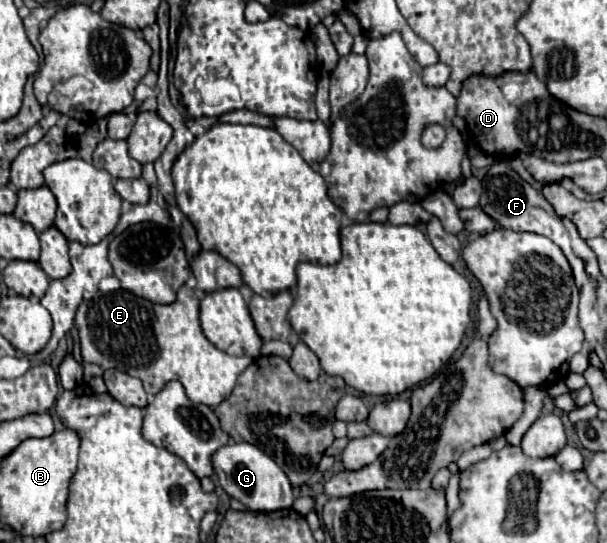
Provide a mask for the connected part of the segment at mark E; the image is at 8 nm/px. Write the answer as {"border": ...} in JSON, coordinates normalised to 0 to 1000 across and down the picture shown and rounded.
{"border":[[[310,527],[293,534],[293,552],[283,560],[254,560],[208,534],[158,541],[152,552],[138,552],[125,578],[135,667],[224,692],[237,703],[244,726],[260,726],[273,703],[293,700],[320,744],[353,751],[382,726],[392,692],[415,670],[415,659],[379,656],[359,645],[336,619],[326,571],[329,552]]]}

